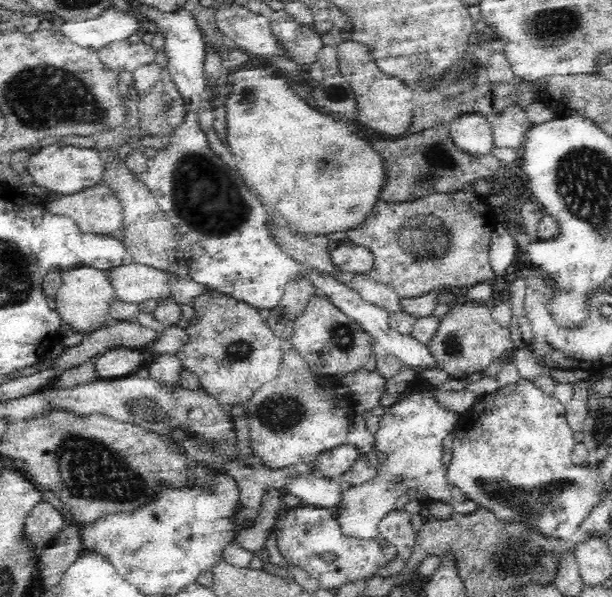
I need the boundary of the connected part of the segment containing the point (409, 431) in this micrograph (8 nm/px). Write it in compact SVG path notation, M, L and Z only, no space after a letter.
M427 396L404 398L385 409L384 415L379 416L379 428L374 432L374 476L362 484L352 485L335 509L346 536L372 538L378 523L390 512L404 510L408 502L445 502L460 513L476 510L478 503L451 484L450 466L444 464L444 439L454 421L453 412L440 408Z

